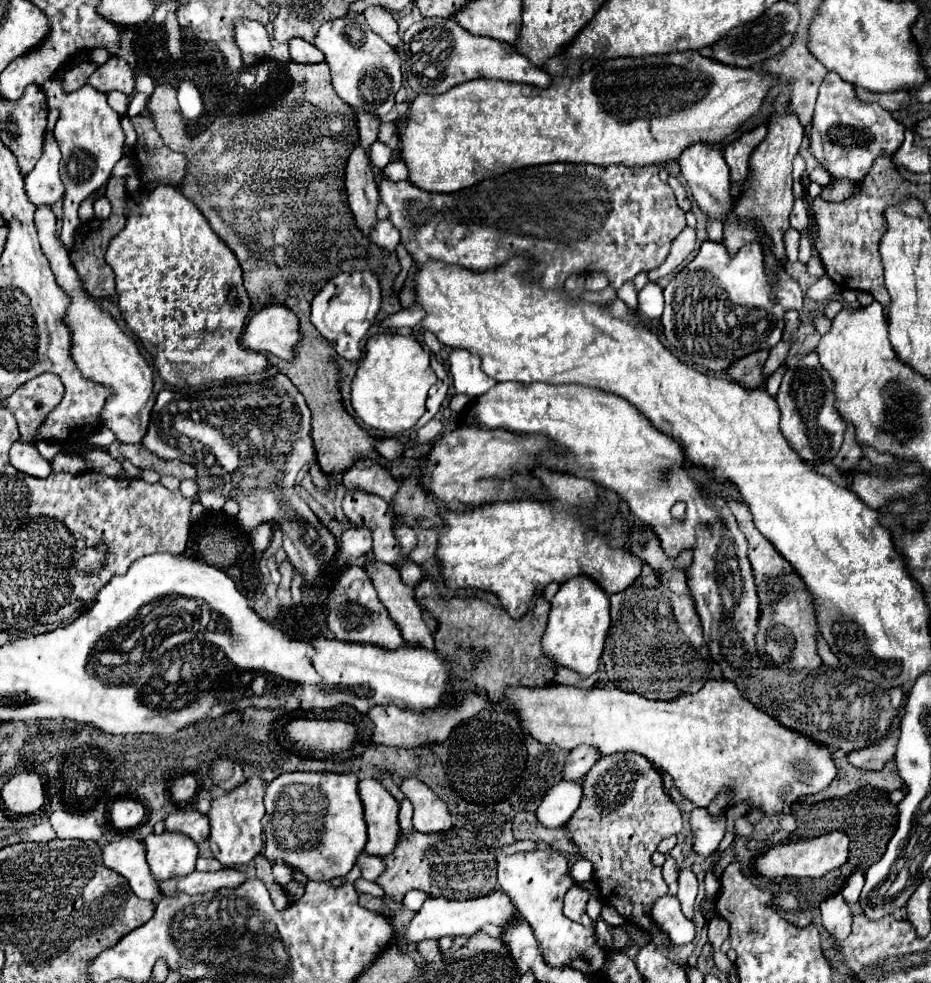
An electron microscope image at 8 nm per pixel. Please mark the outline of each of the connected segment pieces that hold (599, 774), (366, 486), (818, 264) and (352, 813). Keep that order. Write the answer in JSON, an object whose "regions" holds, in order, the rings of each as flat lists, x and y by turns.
{"regions":[[[612,753,600,757,594,767,586,773,582,779,582,801,572,819,566,823,566,827,572,831,572,843,578,847,580,855,588,859,594,867,594,881,598,883,600,897,614,905,616,911,638,929,646,931,652,941,660,947,668,947,672,941,670,937,652,921,652,905,658,897,668,893,666,881,662,877,662,867,656,867,652,863,652,853,656,851,658,843,664,837,676,835,682,829,682,817,678,805,666,795,662,785,662,775,654,769,652,763,640,753]],[[376,461,356,463,342,475,342,481,346,487,358,487,362,491,380,495,388,503,394,501,394,493,400,485,400,479,392,477,392,473,388,473,388,469]],[[812,253,810,261,806,263,806,271,808,271,810,277,816,277,816,279,820,279,822,275,826,275,826,271,824,271,824,263,820,261,820,257,818,257,816,253]],[[282,773,268,783,264,805,264,857,268,861,290,863,308,873,312,881,330,881,352,871,356,857,366,845,366,823,358,795,358,777,348,773]]]}

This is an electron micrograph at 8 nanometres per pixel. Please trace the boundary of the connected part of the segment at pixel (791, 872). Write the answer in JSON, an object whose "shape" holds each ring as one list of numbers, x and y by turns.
{"shape":[[830,831,830,833,820,835,820,837,774,845,754,861,754,869,756,869,758,875,768,877,768,879,780,879,780,877,820,879,828,871,838,869,840,865,846,863,848,847,850,847,850,841,848,841,848,835,844,831]]}

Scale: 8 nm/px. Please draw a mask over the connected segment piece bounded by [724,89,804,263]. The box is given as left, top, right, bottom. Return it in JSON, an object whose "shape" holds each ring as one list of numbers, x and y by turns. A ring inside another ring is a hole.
{"shape":[[784,89,774,101,774,115,768,123,768,133,750,157,752,177,748,189,742,193,736,207,732,209,732,215,724,223,724,245,730,255,736,255,742,245,764,243,762,239,766,235,770,237,770,251,776,255,776,259,783,263,787,260,783,239,790,228,789,217,795,201,792,189,793,160,804,137,804,127,800,125,798,117,788,109,788,93,790,89],[756,225,762,227,762,233,756,231]]}

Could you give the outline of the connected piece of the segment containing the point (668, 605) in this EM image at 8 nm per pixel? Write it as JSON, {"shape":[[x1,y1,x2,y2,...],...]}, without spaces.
{"shape":[[650,565,642,567,642,575,636,579,634,585,630,585,626,591,610,595,610,629,606,637,606,647,602,653,604,671,608,681,630,693,638,693,646,699,662,699,670,701,684,693,698,691,708,679,710,669,714,665,710,651,706,647,700,619,694,611,694,603,688,595,678,595,672,591,660,591,660,581]]}

